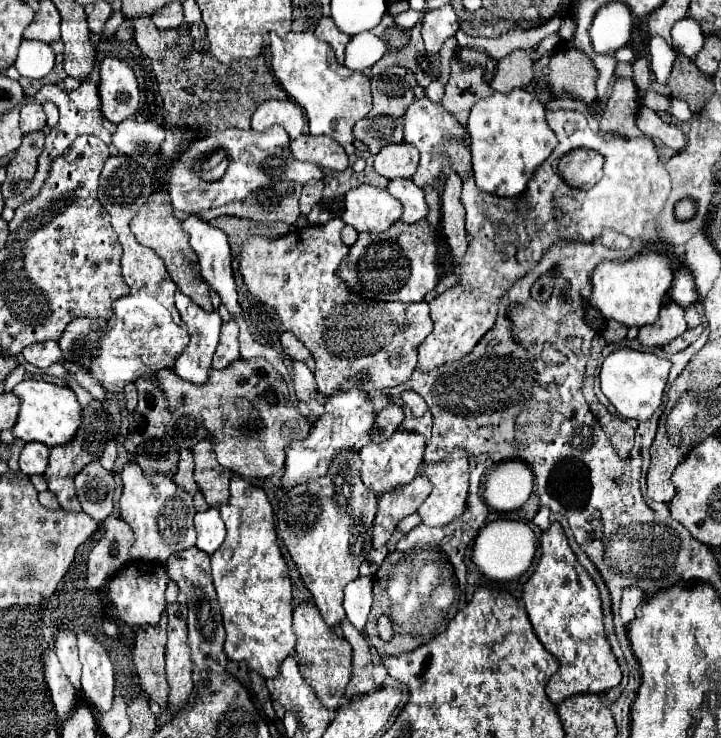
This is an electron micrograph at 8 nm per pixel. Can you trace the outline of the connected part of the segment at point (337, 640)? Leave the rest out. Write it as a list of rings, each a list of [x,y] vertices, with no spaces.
[[[300,603],[294,609],[294,633],[298,637],[294,657],[298,661],[300,673],[304,675],[304,681],[312,687],[312,691],[316,691],[316,697],[320,697],[320,703],[326,709],[336,711],[342,703],[344,687],[352,677],[352,651],[348,647],[348,641],[324,623],[320,611],[312,603]]]

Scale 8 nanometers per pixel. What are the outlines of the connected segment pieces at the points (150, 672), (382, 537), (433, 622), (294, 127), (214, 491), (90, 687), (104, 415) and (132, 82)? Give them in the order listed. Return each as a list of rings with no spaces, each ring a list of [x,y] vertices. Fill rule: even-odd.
[[[166,613],[158,625],[144,625],[136,633],[134,665],[140,677],[142,689],[162,709],[166,709],[168,683],[164,675],[164,647],[166,647]]]
[[[424,475],[414,477],[412,483],[398,487],[378,497],[378,511],[372,525],[372,545],[384,547],[396,525],[410,513],[416,513],[424,499],[430,495],[430,481]]]
[[[412,549],[406,553],[394,551],[384,559],[382,567],[374,575],[374,605],[366,625],[366,635],[370,643],[376,647],[380,657],[412,651],[424,645],[430,639],[430,635],[442,627],[448,607],[454,601],[454,595],[452,599],[438,599],[440,595],[436,587],[446,581],[454,583],[454,569],[446,553],[442,553],[440,549]],[[380,615],[388,615],[394,625],[396,635],[390,643],[382,639],[374,639],[374,629]]]
[[[268,99],[252,115],[254,131],[264,131],[272,125],[282,125],[286,129],[286,133],[290,135],[290,139],[296,139],[298,135],[302,135],[304,123],[306,123],[304,111],[292,99],[282,99],[282,101]]]
[[[202,439],[200,443],[196,443],[192,447],[192,453],[194,453],[194,463],[196,463],[194,477],[196,477],[200,491],[206,497],[208,505],[218,507],[222,503],[228,503],[228,497],[230,497],[228,485],[230,485],[232,473],[216,461],[212,441]]]
[[[86,631],[78,633],[80,663],[82,663],[82,693],[84,699],[100,713],[110,711],[114,701],[114,669],[106,649]]]
[[[100,403],[96,405],[90,405],[84,409],[84,417],[82,417],[82,425],[80,425],[80,431],[76,433],[76,439],[64,447],[54,447],[50,451],[50,463],[44,471],[44,477],[48,481],[48,491],[52,491],[60,503],[60,507],[64,511],[74,511],[74,513],[80,513],[82,507],[76,499],[76,487],[74,487],[74,477],[80,473],[80,469],[92,461],[98,461],[106,443],[110,439],[116,437],[118,433],[118,427],[120,427],[120,409],[118,409],[118,403],[102,403],[102,407],[98,407]]]
[[[106,57],[100,63],[98,81],[102,113],[112,123],[122,123],[138,109],[140,89],[134,71],[116,57]]]

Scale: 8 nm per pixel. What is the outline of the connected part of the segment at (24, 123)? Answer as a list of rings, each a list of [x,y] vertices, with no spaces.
[[[28,103],[22,107],[20,113],[20,129],[24,133],[32,133],[32,131],[40,131],[46,127],[46,113],[44,107],[40,103]]]

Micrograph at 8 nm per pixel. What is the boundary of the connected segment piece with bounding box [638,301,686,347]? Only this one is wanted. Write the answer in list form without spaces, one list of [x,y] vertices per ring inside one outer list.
[[[670,301],[660,309],[660,319],[654,325],[640,327],[638,341],[646,347],[662,347],[682,335],[686,331],[686,321],[684,321],[684,309]]]

